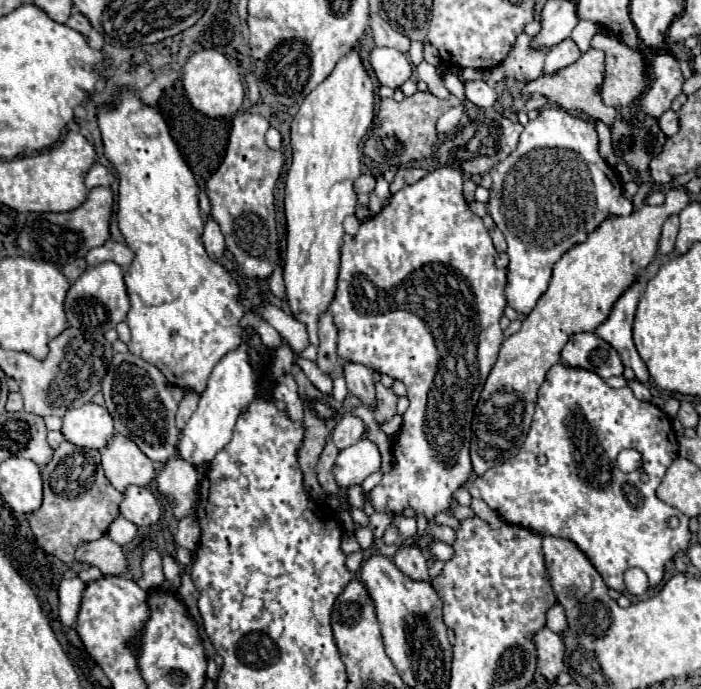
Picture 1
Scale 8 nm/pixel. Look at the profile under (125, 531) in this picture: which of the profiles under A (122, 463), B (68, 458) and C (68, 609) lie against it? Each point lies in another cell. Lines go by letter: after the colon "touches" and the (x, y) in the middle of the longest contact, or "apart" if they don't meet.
A: apart
B: touches (111, 523)
C: apart

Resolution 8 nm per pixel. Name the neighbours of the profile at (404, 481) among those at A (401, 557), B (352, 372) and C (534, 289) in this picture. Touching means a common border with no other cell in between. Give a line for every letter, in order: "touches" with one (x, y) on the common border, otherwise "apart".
A: apart
B: touches (359, 364)
C: touches (505, 286)

